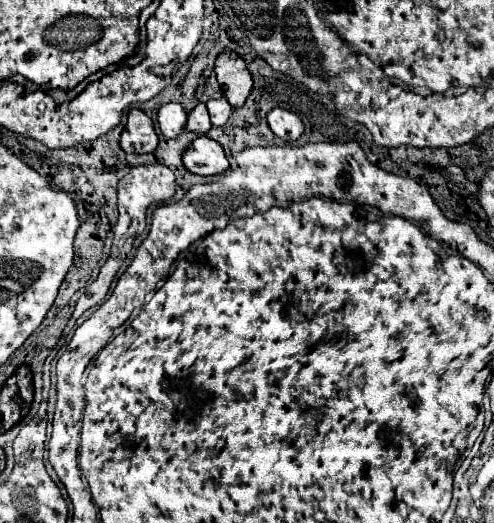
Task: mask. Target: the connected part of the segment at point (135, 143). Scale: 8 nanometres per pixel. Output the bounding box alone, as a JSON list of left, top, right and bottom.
[119,108,159,154]

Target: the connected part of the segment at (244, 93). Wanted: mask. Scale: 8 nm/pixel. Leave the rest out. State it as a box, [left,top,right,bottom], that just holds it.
[215,52,253,108]

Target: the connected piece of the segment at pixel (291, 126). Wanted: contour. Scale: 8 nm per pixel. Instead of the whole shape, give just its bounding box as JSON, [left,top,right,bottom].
[267,108,303,140]

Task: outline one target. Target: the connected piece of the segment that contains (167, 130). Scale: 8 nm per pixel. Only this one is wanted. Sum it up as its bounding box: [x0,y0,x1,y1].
[157,102,187,138]

